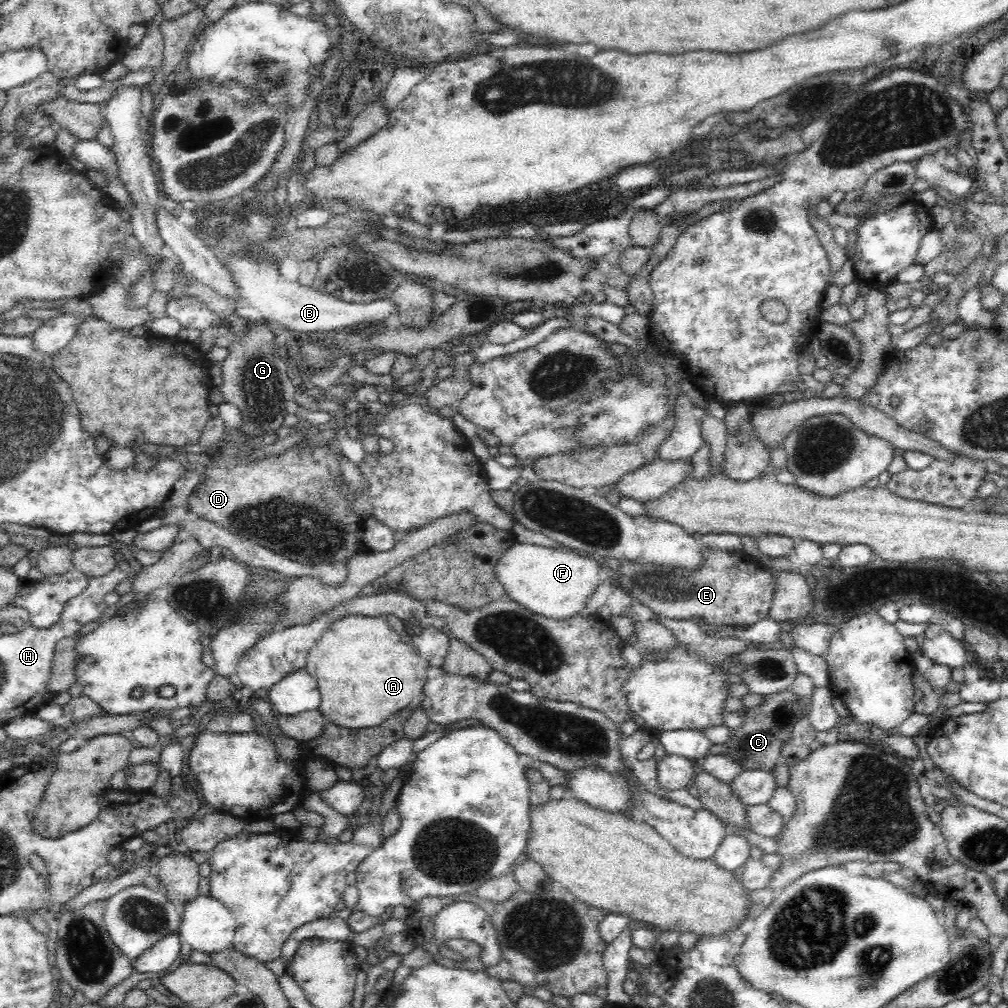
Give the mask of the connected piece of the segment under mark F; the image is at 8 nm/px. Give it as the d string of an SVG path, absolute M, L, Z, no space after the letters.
M516 542L497 560L496 578L504 586L507 598L520 604L521 608L552 620L570 620L584 610L589 596L604 581L597 561L563 547Z

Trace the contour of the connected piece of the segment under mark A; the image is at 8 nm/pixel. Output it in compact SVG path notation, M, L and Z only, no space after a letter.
M351 615L336 620L322 633L320 640L308 652L304 669L317 680L320 691L318 710L325 723L346 729L378 727L398 713L398 710L406 713L406 706L419 701L424 683L428 679L426 670L429 663L417 654L414 647L402 642L401 636L388 624L385 616Z

